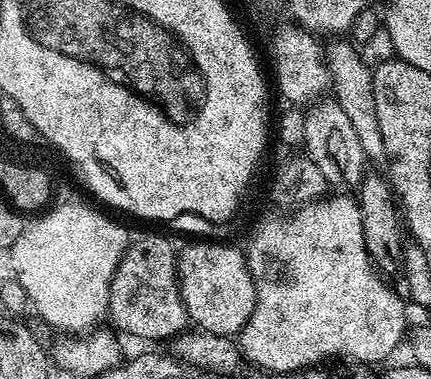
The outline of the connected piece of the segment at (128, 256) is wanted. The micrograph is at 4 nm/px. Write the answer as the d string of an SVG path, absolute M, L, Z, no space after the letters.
M165 235L134 238L125 248L125 255L119 261L109 286L107 315L110 320L113 318L112 326L118 332L126 331L137 339L172 341L190 326L191 320L181 296L181 284L177 282L178 258L178 248L173 248L172 241Z

